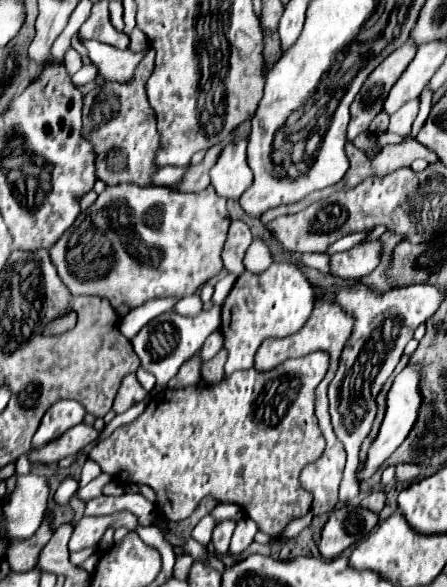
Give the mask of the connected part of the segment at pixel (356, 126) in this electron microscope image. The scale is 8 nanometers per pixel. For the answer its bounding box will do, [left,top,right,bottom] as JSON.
[348,42,416,140]

